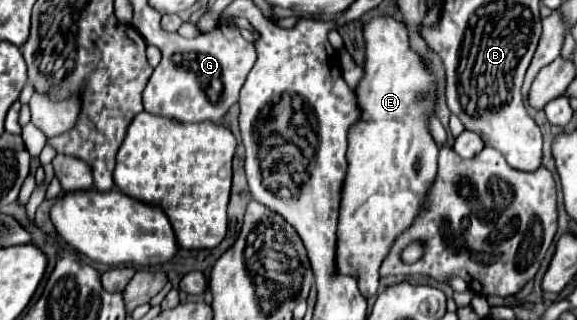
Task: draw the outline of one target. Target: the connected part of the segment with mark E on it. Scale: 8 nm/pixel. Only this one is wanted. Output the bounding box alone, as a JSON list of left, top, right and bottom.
[337,16,439,296]

